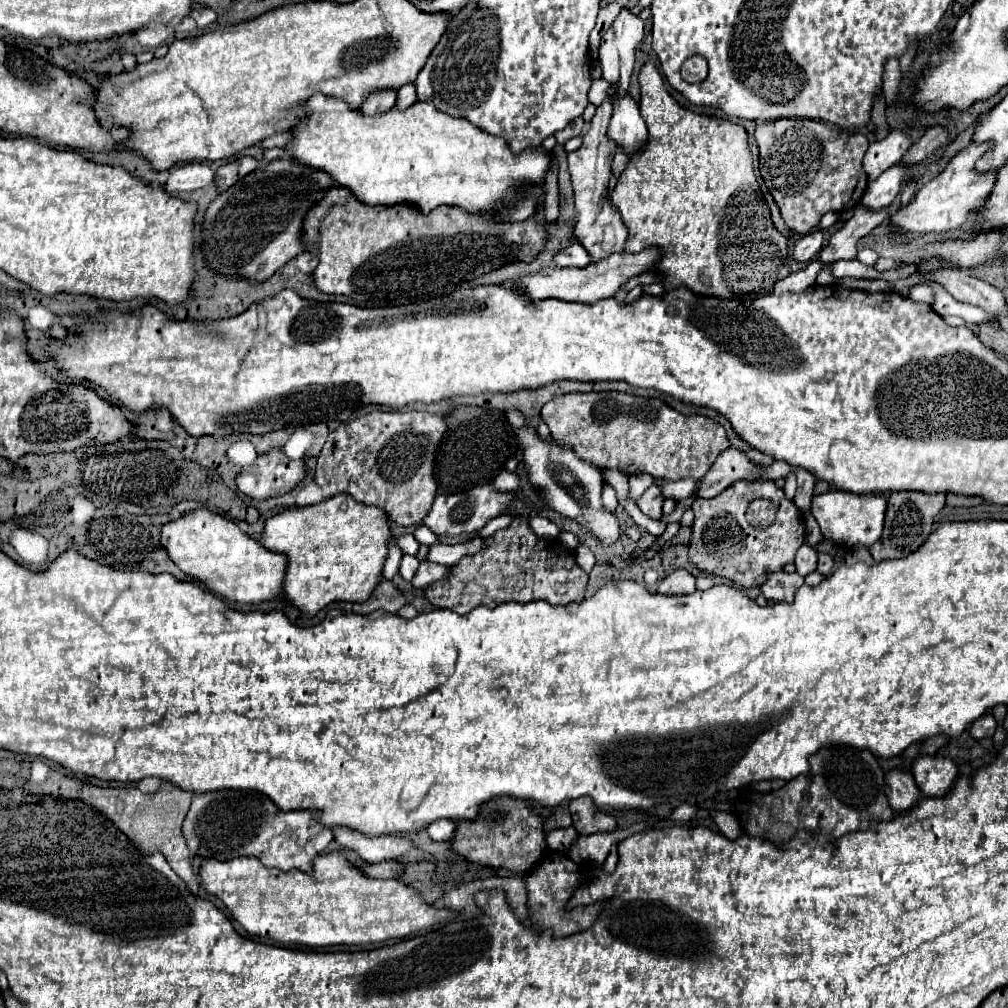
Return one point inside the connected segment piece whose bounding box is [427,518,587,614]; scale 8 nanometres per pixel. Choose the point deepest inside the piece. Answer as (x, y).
(508, 568)

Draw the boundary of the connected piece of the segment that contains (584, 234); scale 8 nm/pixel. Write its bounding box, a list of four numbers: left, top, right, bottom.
[567,102,627,260]

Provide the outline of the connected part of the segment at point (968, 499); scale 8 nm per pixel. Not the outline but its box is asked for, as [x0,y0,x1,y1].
[947,494,983,506]

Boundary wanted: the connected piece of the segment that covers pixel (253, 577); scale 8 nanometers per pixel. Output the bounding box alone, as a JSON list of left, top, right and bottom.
[161,510,287,604]

